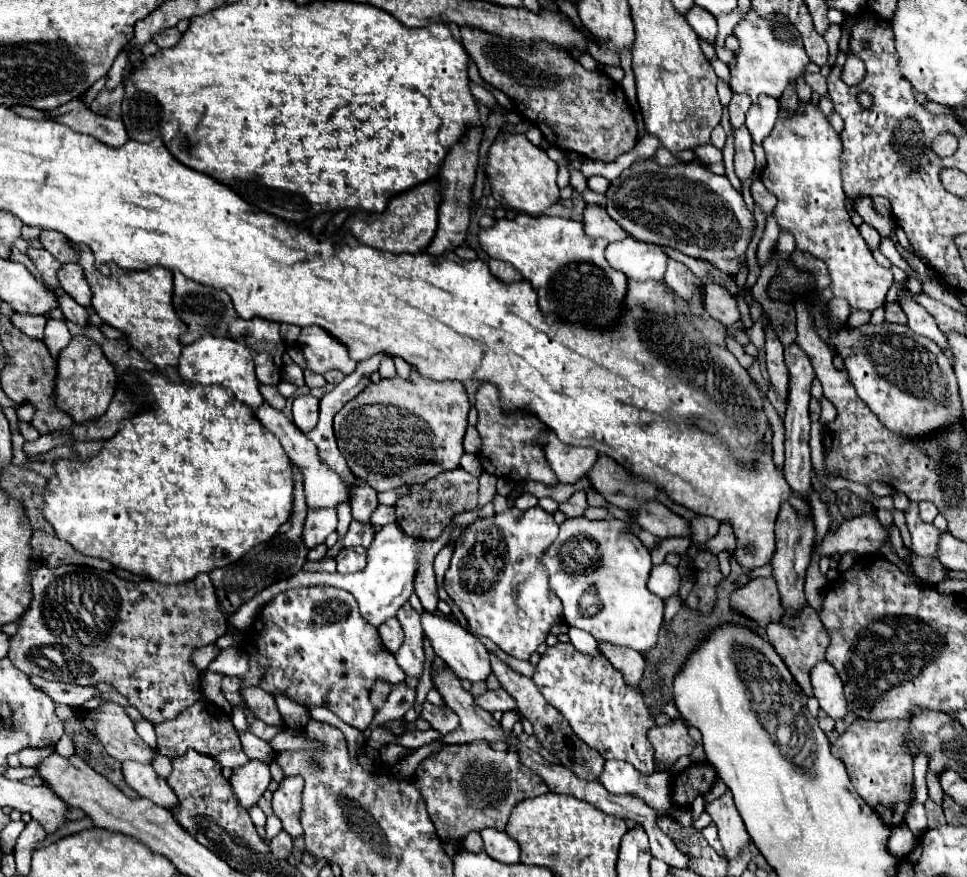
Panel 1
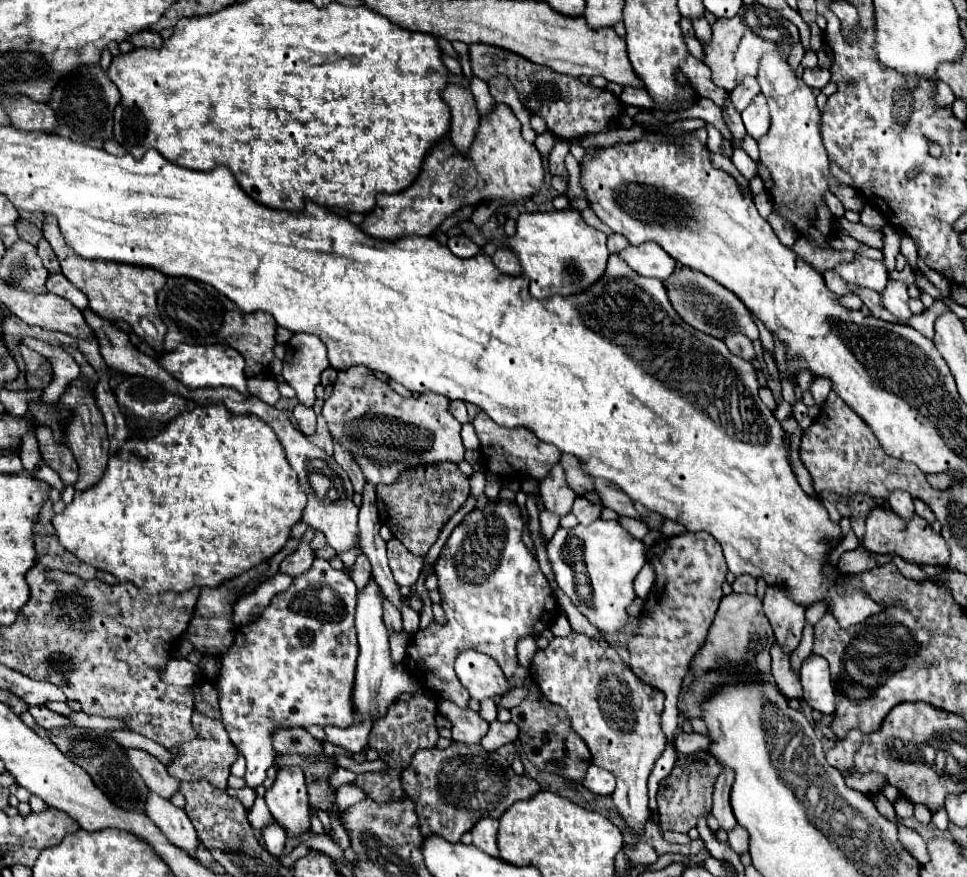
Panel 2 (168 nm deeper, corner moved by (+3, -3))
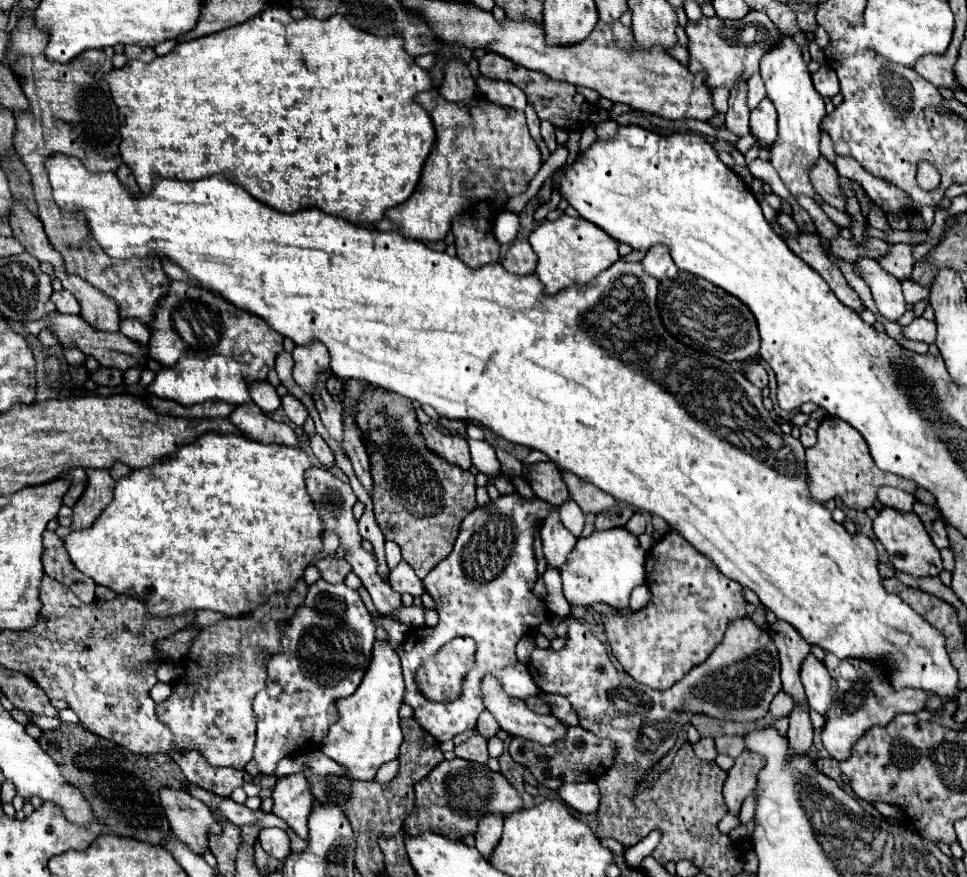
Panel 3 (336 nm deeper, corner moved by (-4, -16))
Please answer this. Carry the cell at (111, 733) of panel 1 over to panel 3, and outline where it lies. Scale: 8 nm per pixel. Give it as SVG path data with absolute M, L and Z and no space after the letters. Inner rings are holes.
M160 788L160 802L166 810L172 834L188 844L198 856L208 850L208 836L222 832L222 824L204 802L176 788Z

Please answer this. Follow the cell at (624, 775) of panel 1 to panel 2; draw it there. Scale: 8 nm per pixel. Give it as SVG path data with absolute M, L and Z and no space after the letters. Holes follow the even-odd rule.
M595 765L589 767L587 777L583 779L583 785L595 795L611 795L615 791L613 773L605 771L603 767L595 767Z

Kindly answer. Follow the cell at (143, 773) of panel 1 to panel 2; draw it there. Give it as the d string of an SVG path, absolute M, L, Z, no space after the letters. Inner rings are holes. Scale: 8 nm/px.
M149 791L145 801L145 813L157 827L161 827L161 831L173 845L187 851L189 855L195 855L199 839L191 825L191 819L181 807L175 807L169 799L161 799L161 795Z

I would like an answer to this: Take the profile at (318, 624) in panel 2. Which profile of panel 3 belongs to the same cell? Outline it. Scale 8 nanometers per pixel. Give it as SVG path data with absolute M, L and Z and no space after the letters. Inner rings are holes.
M322 578L308 588L304 604L296 610L292 622L282 628L282 654L268 658L266 688L254 698L254 714L258 720L254 760L258 762L262 774L270 774L280 758L308 752L312 750L312 744L322 742L330 724L338 720L336 700L356 692L364 672L368 670L374 646L374 630L376 626L372 624L372 616L368 614L356 590L348 588L346 584L330 584Z

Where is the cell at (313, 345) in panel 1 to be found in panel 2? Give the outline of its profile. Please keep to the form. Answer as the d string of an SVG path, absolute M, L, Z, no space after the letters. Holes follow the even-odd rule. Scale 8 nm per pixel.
M295 333L287 343L283 377L297 391L303 405L313 407L319 375L329 367L327 349L321 339L309 333Z

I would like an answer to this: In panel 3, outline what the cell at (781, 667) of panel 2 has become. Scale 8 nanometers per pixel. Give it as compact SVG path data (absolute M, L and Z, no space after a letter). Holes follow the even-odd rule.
M778 692L778 696L776 696L776 698L772 700L772 704L770 704L770 714L772 714L774 718L788 718L790 712L792 712L792 708L794 708L792 698L786 696L784 692Z

